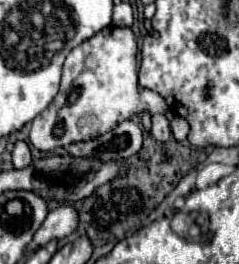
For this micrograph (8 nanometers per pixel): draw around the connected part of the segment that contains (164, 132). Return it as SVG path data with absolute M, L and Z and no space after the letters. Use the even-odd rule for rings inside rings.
M153 115L151 117L151 135L155 141L165 143L171 137L171 129L169 129L169 121L165 115Z

